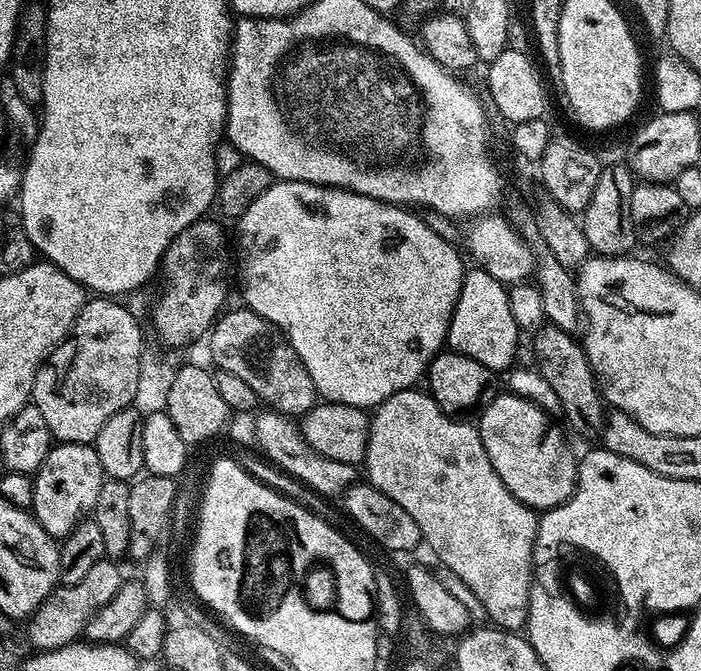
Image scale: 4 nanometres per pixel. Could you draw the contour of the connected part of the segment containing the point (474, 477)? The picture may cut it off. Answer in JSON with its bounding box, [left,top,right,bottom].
[362,387,538,633]

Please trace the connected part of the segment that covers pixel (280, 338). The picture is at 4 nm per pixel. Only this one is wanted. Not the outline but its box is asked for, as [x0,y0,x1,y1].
[208,306,318,418]

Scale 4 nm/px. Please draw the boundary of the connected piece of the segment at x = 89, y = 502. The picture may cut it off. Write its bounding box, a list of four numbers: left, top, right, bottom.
[31,443,105,538]

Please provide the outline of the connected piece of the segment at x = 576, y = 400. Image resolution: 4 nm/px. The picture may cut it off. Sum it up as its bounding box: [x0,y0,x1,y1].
[532,323,606,437]

